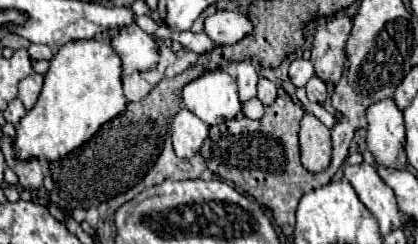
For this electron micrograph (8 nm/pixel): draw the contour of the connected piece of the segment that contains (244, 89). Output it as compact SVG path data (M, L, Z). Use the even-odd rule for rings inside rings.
M242 61L238 63L238 87L240 87L240 101L246 103L248 99L256 97L256 81L258 81L258 73L256 67L252 65L252 61Z

